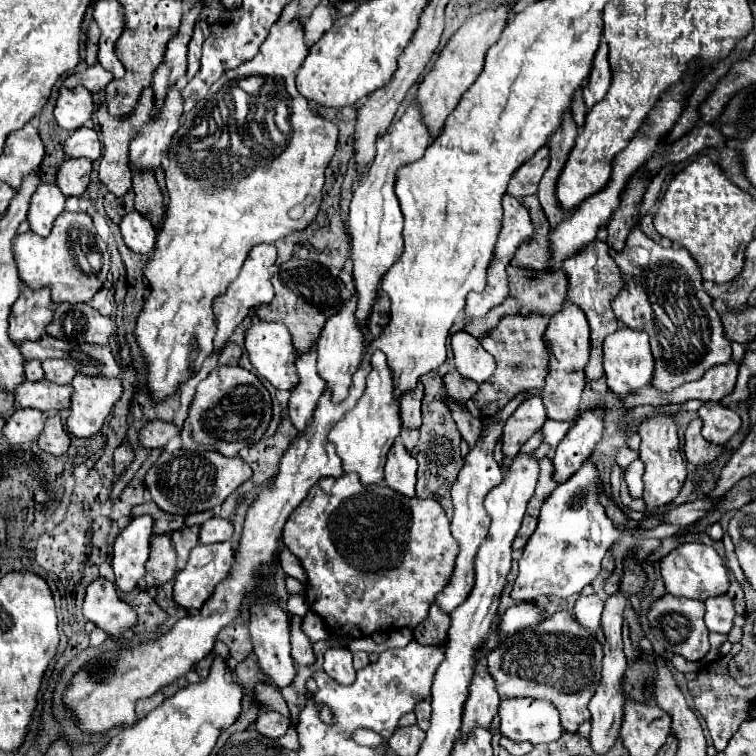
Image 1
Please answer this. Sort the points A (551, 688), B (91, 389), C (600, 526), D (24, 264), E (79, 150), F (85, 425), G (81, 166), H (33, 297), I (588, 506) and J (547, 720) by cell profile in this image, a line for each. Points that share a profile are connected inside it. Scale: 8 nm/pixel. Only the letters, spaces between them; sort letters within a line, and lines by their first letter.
A
B F
C I
D
E
G
H
J

